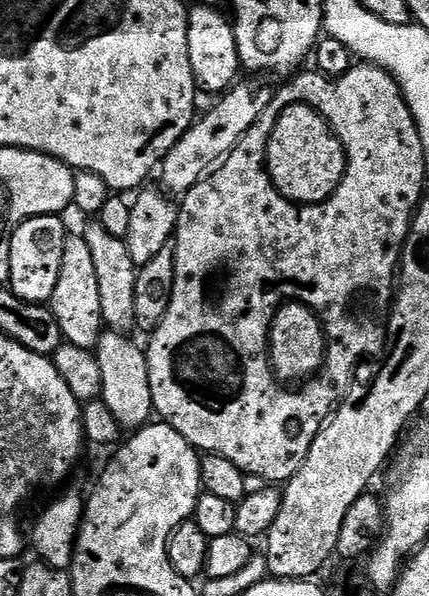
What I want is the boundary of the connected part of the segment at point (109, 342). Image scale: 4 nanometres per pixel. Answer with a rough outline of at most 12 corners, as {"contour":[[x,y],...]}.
{"contour":[[98,337],[100,399],[123,430],[155,415],[145,351]]}

